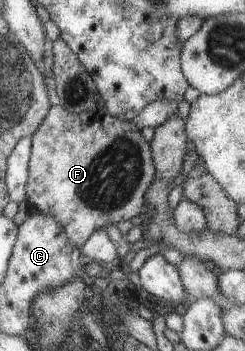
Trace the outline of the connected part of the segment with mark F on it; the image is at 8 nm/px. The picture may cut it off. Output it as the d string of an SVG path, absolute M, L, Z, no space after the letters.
M52 102L30 139L26 204L33 211L54 218L67 240L78 250L94 230L130 220L141 213L143 193L153 178L154 164L150 143L141 136L140 129L133 121L119 120L107 112L100 112L90 123L84 123L79 121L78 115Z

